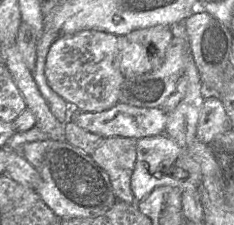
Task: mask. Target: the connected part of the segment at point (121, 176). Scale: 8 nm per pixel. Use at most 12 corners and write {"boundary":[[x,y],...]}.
{"boundary":[[106,137],[90,156],[134,204],[136,139]]}

